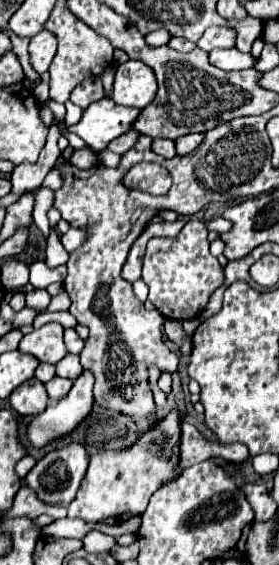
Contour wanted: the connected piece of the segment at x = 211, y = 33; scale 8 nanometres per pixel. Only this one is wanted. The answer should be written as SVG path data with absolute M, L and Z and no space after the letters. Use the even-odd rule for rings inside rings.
M211 27L207 29L201 39L197 41L197 47L203 51L213 51L219 47L233 47L235 45L235 31L227 29L227 27Z

